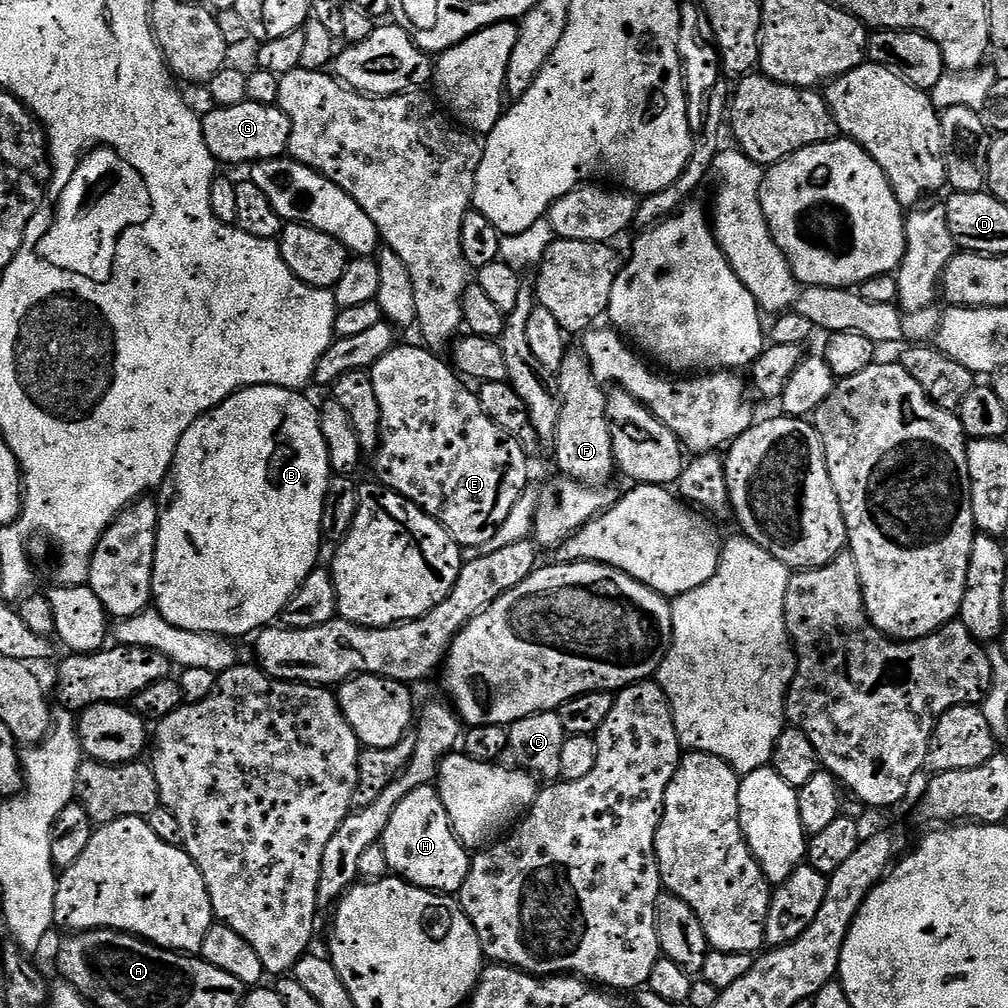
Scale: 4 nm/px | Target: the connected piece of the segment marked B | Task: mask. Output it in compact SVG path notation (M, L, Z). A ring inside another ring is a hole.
M259 384L253 388L241 388L230 398L226 398L218 406L214 406L206 414L202 414L190 426L190 430L186 430L186 434L182 434L182 438L178 442L178 446L174 450L174 458L170 470L166 474L164 483L158 489L158 503L160 505L160 525L158 526L158 542L156 543L156 557L154 558L154 574L152 575L152 599L154 607L162 614L162 618L166 618L166 622L170 622L174 626L178 626L182 630L194 630L195 632L213 632L219 636L229 638L237 638L236 636L248 636L259 633L261 630L269 627L273 623L272 620L281 615L284 607L290 602L290 598L294 598L294 594L302 586L302 582L306 582L306 578L312 571L318 567L316 560L320 556L320 544L322 545L322 506L326 502L326 494L328 493L328 484L332 481L332 467L330 466L330 458L326 450L326 438L322 438L322 430L320 429L320 413L310 401L304 397L305 393L300 390L291 388L279 388L278 386L270 386L269 384Z

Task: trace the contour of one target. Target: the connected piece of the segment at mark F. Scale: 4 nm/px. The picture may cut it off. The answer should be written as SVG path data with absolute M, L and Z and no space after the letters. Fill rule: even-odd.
M569 350L564 356L564 361L558 373L560 382L560 413L558 414L558 430L556 437L552 439L551 451L556 451L556 464L559 471L569 480L576 480L580 484L589 486L604 486L609 483L612 472L617 471L616 459L614 458L614 446L612 435L608 425L608 398L605 389L590 370L588 359L583 351Z

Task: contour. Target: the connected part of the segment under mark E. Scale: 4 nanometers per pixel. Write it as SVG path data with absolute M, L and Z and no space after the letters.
M401 343L399 346L390 349L378 362L370 369L370 375L374 382L374 394L378 394L378 410L382 410L382 422L380 423L380 446L374 453L376 459L375 479L383 484L385 488L394 490L402 498L414 502L426 514L430 514L439 524L454 538L454 542L459 544L461 549L482 546L482 542L487 542L489 538L494 538L498 531L498 526L506 522L506 517L510 515L510 510L514 510L514 502L524 493L525 488L529 487L528 480L528 460L529 453L525 452L523 446L502 426L495 424L493 420L482 410L480 397L475 391L467 388L469 385L454 371L453 365L447 359L439 360L435 351L427 347L411 348L410 345Z

